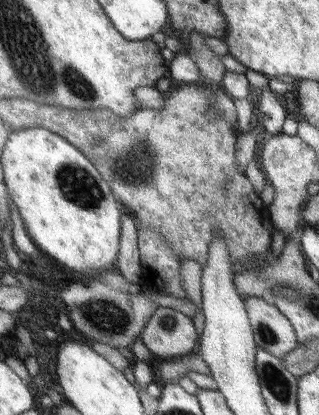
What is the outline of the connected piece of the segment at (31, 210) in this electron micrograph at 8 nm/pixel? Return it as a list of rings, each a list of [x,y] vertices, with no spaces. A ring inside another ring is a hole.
[[[40,126],[24,127],[10,134],[6,152],[2,152],[2,164],[6,164],[6,186],[26,222],[27,235],[44,255],[52,256],[80,274],[99,274],[114,267],[114,260],[119,255],[118,238],[121,238],[120,204],[96,167],[72,142]]]

